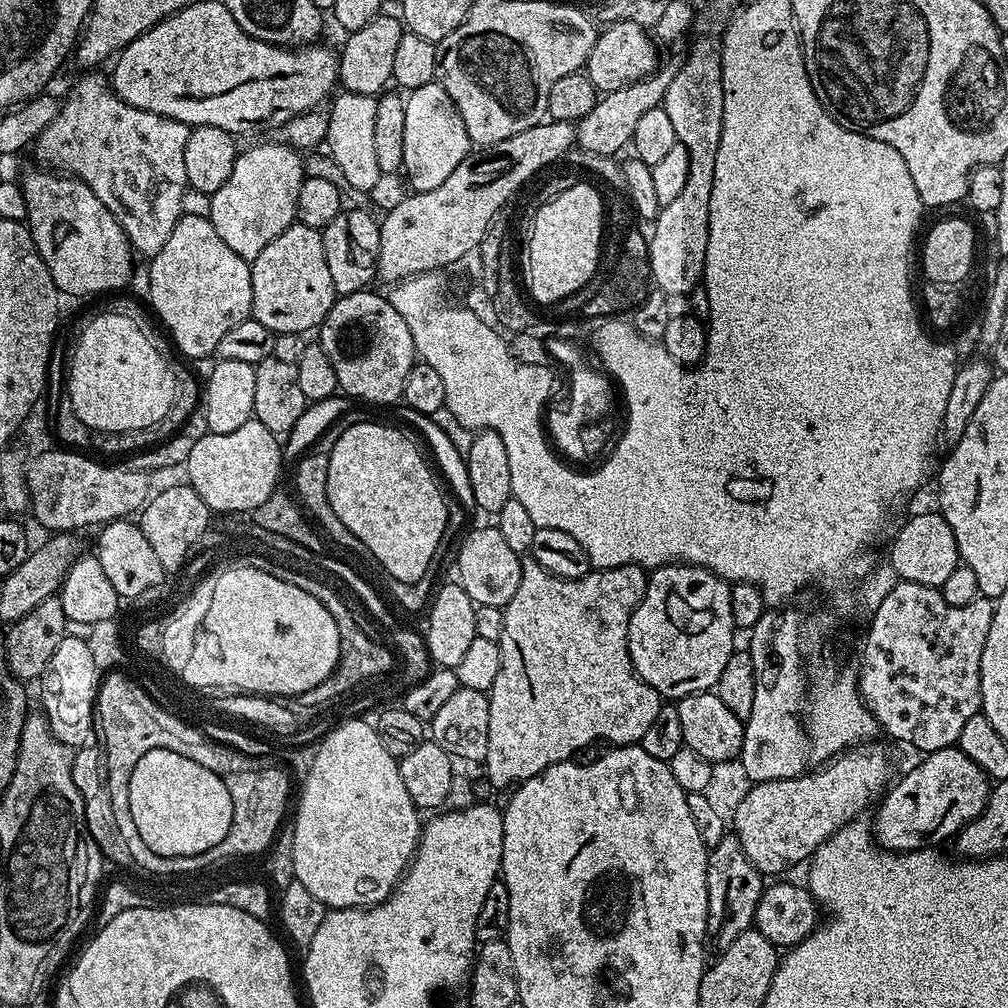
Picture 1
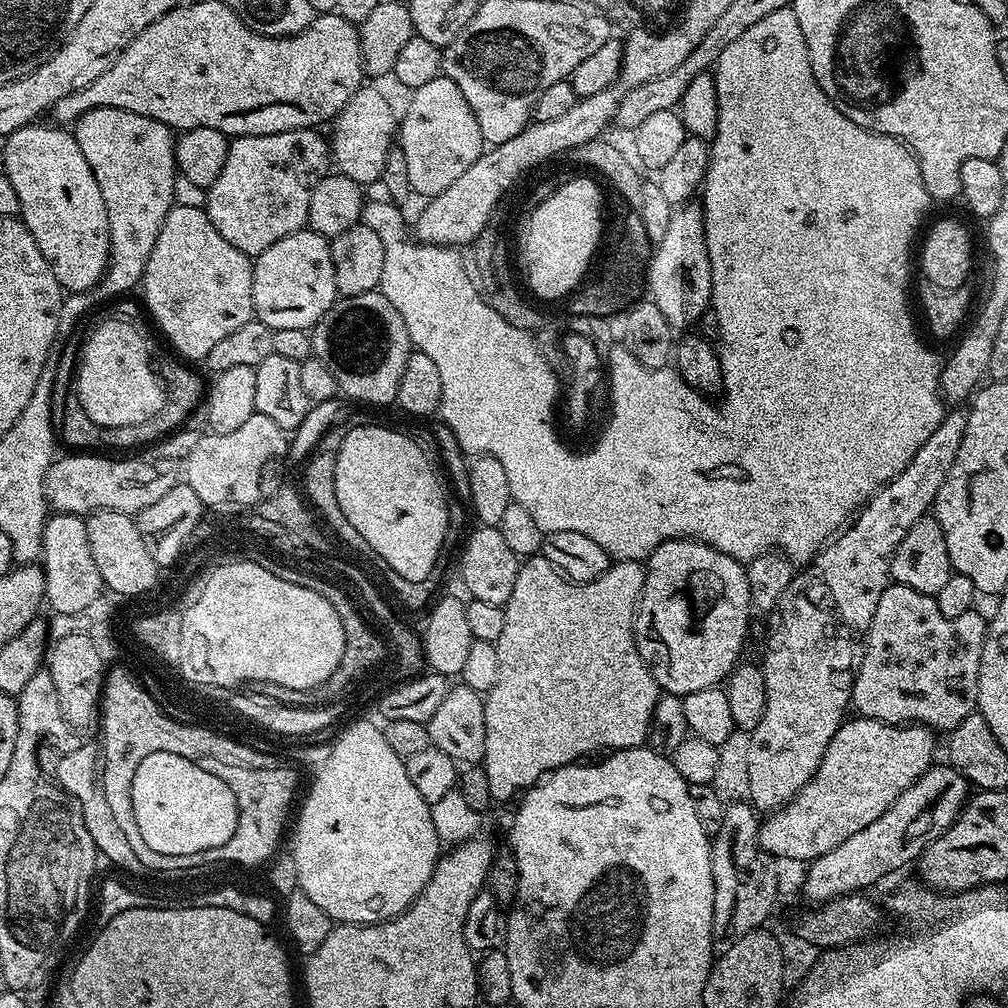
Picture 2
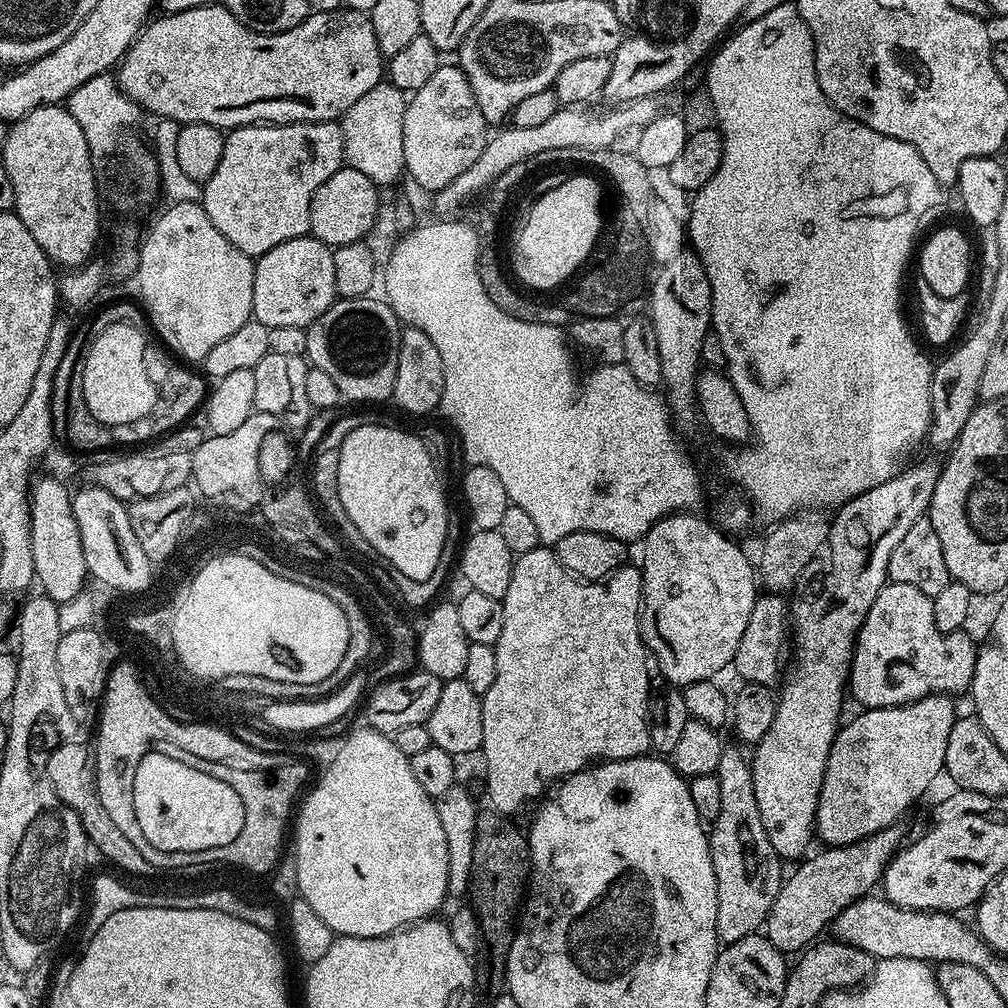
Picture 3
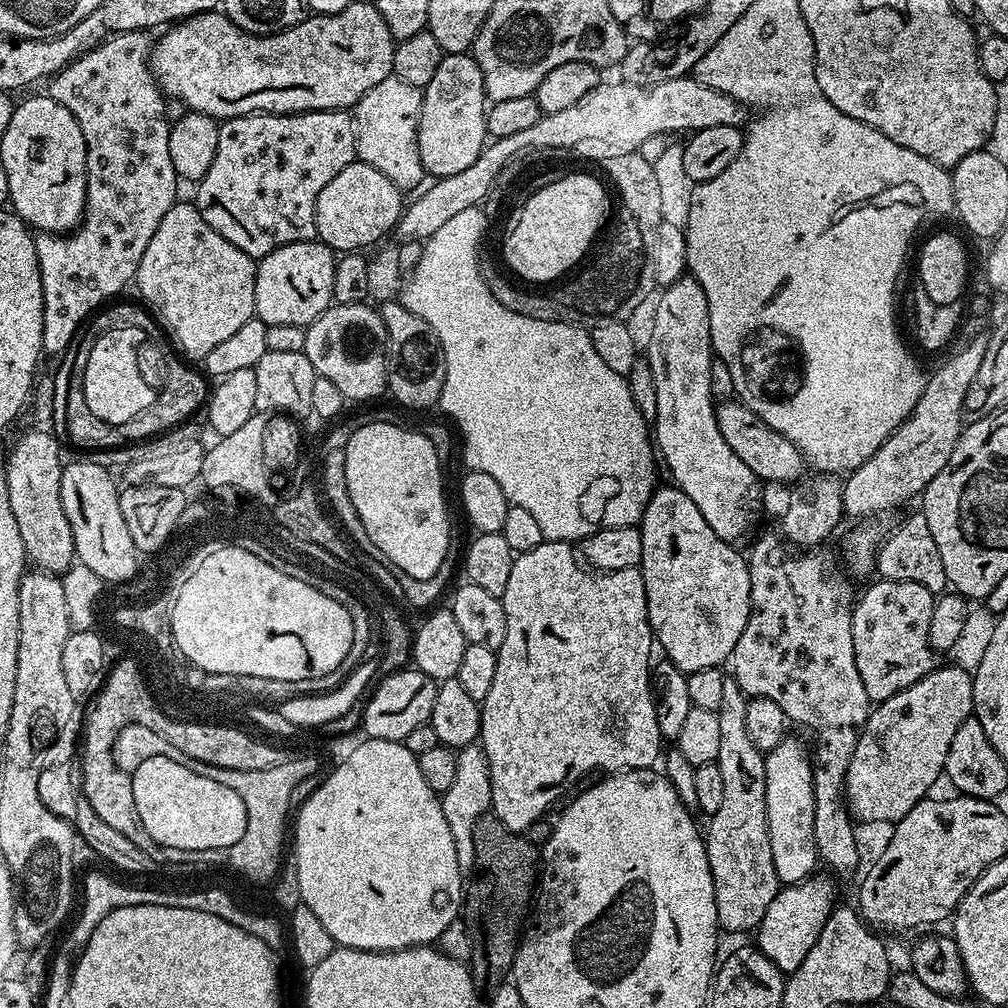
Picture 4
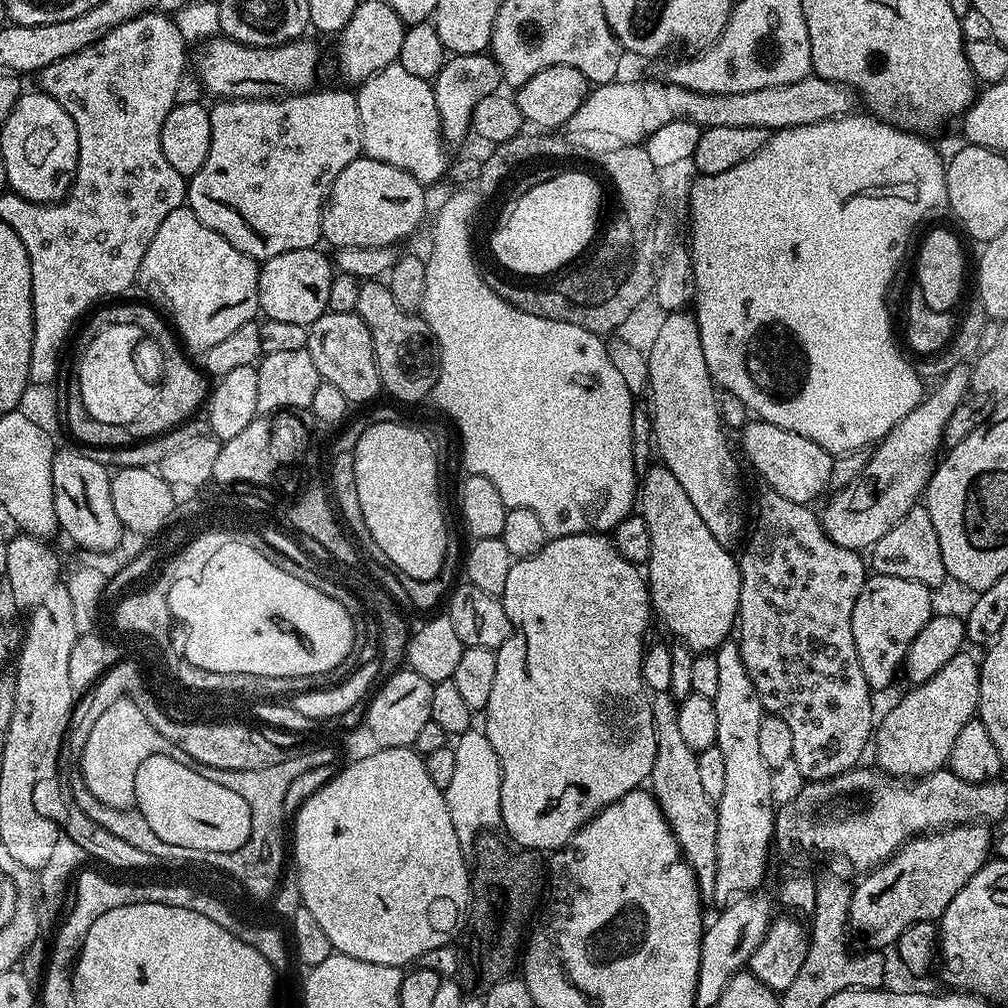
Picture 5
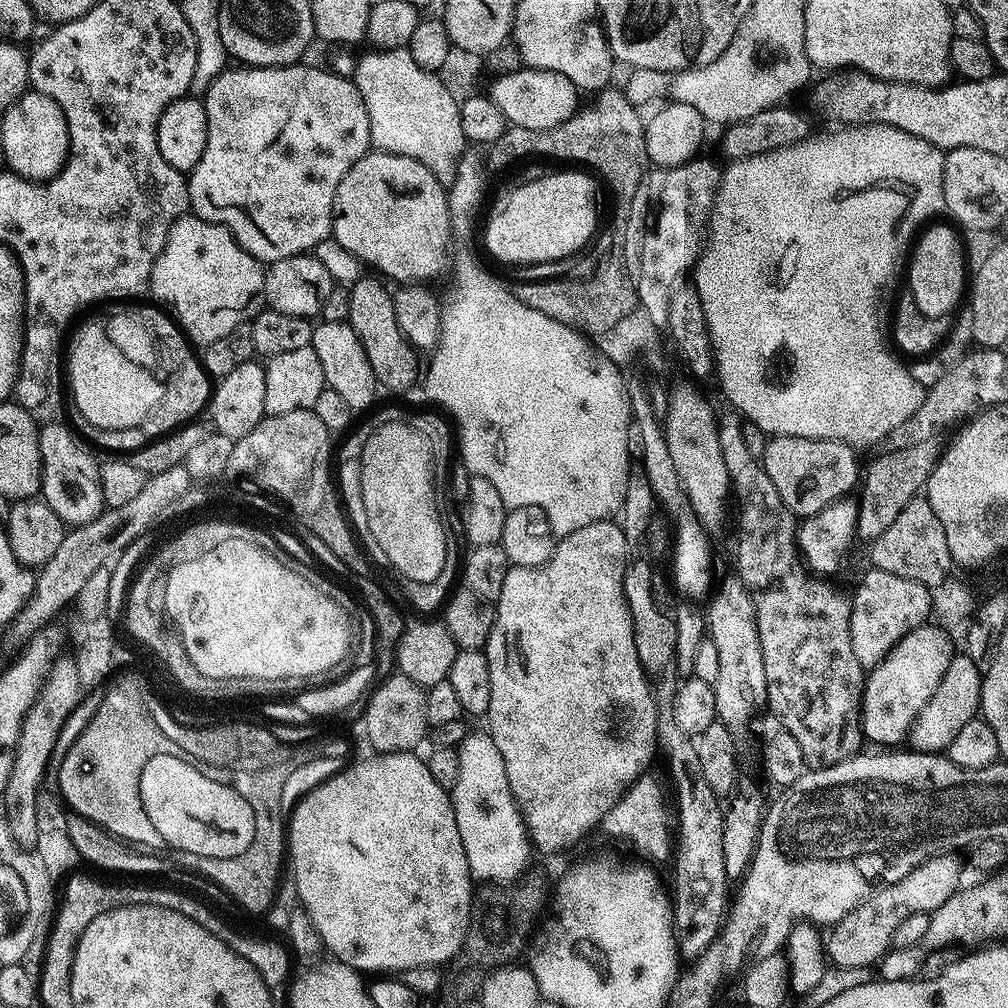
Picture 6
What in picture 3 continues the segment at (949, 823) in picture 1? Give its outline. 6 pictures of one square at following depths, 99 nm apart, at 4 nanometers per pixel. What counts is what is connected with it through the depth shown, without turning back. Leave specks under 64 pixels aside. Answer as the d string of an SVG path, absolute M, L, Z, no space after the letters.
M900 826L883 828L856 844L828 846L823 849L825 852L809 855L803 862L797 863L792 877L781 883L774 906L770 906L766 921L768 941L785 954L807 949L821 935L819 932L827 929L838 914L850 906L850 902L869 895L875 889L872 887L881 883L886 866L901 851L905 843L903 840L904 832Z

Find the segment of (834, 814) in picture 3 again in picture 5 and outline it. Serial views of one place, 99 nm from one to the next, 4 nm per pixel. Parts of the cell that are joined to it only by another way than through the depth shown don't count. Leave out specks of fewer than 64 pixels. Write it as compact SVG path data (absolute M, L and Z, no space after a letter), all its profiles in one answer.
M961 650L923 684L909 687L898 706L879 721L874 732L875 767L897 778L915 778L939 772L947 765L954 738L976 715L980 706L980 666L977 657Z

